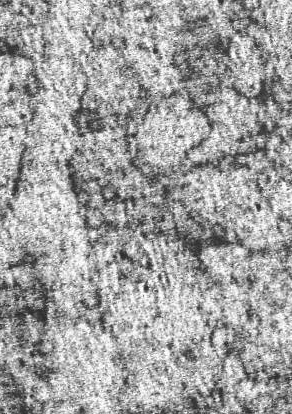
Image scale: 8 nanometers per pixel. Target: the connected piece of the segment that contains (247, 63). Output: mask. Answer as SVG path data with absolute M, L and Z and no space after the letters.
M235 33L231 37L229 65L231 65L233 85L243 97L253 99L263 95L265 59L259 53L257 45L245 33Z

